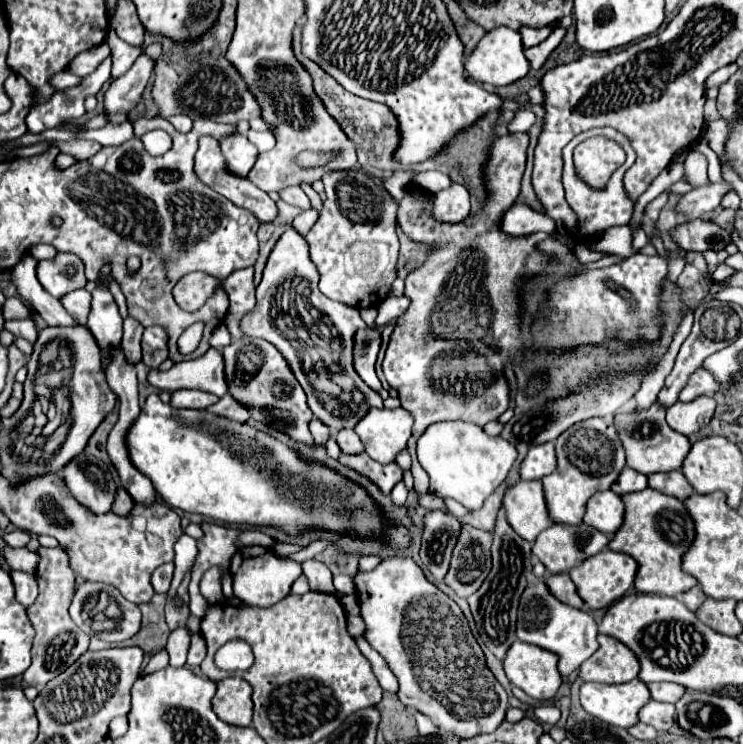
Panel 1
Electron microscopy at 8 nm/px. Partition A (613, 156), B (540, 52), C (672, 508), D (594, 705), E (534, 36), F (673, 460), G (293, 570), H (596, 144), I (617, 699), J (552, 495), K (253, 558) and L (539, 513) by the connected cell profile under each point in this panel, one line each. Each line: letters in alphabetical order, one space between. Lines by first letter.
A H
B
C
D I
E
F
G K
J
L

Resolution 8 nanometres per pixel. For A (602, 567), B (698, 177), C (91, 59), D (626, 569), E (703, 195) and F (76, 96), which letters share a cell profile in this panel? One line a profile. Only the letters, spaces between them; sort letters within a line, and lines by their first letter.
A D
B
C
E
F

